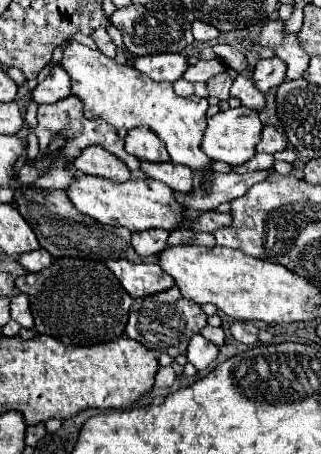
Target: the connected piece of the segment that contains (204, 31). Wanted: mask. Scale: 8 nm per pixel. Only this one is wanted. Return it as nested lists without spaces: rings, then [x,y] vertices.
[[[193,21],[191,25],[191,33],[197,41],[213,41],[219,37],[219,31],[213,25],[207,25],[203,21]]]

